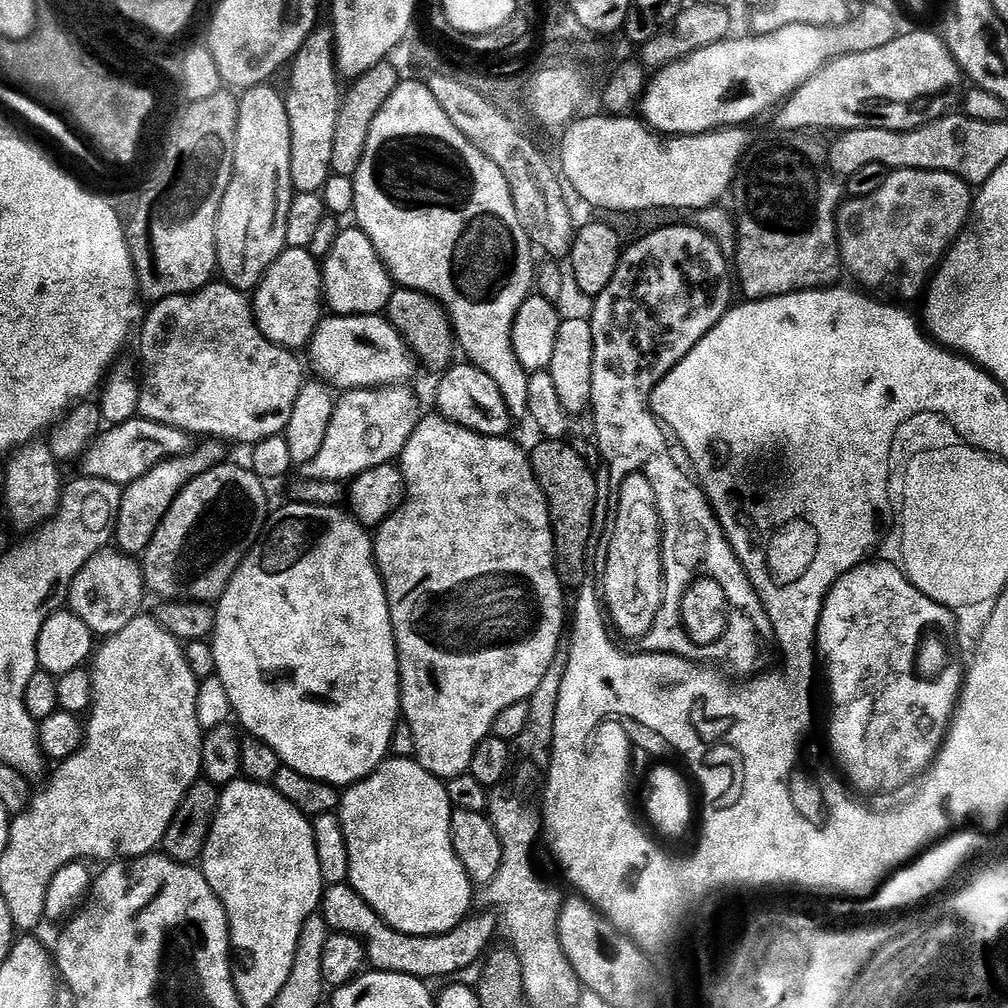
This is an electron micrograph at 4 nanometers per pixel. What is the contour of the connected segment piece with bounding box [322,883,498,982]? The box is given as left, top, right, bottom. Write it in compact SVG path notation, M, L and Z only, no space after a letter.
M349 883L327 885L322 901L322 915L329 929L357 936L368 951L368 964L375 971L397 972L425 982L436 980L439 976L455 977L452 976L455 972L466 971L476 959L479 961L489 951L488 943L495 938L496 928L498 932L498 916L495 911L478 912L469 915L449 932L437 936L411 936L394 931Z

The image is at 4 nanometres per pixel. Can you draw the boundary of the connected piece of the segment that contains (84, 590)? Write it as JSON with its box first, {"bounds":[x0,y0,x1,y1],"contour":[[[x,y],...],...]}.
{"bounds":[67,546,146,638],"contour":[[[109,546],[94,554],[82,570],[74,578],[74,582],[68,591],[67,607],[97,637],[107,638],[118,634],[118,630],[126,630],[134,618],[141,615],[146,597],[144,586],[143,567],[133,557],[125,556],[123,552],[115,547]]]}

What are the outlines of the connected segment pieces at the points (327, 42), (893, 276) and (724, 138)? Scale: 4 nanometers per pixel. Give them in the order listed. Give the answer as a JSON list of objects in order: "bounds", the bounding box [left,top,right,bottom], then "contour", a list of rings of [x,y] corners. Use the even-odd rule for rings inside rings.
[{"bounds":[282,26,342,193],"contour":[[[317,26],[302,42],[288,72],[288,89],[282,95],[290,118],[290,178],[296,192],[319,193],[333,175],[334,130],[342,99],[341,77],[336,67],[336,38],[328,26]]]},{"bounds":[836,168,973,300],"contour":[[[913,168],[889,171],[876,193],[849,199],[836,213],[836,233],[843,267],[847,271],[849,268],[865,284],[865,289],[885,288],[888,292],[896,292],[900,300],[916,300],[919,296],[921,299],[930,277],[972,215],[973,199],[973,189],[967,182],[949,172]]]},{"bounds":[559,114,738,212],"contour":[[[632,114],[599,115],[573,120],[563,129],[564,137],[560,140],[559,171],[567,187],[571,191],[573,188],[586,203],[604,212],[648,212],[651,208],[707,210],[729,195],[738,167],[735,127],[725,126],[693,136],[670,136],[653,130],[643,119],[635,120]]]}]

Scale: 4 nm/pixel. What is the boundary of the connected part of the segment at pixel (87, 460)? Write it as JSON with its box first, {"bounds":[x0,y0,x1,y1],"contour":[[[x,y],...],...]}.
{"bounds":[82,418,194,486],"contour":[[[135,418],[101,431],[83,457],[82,472],[85,476],[102,478],[106,482],[127,486],[142,478],[142,474],[154,470],[154,466],[175,456],[187,456],[193,451],[192,443],[194,443],[193,437],[187,432],[153,420]]]}

